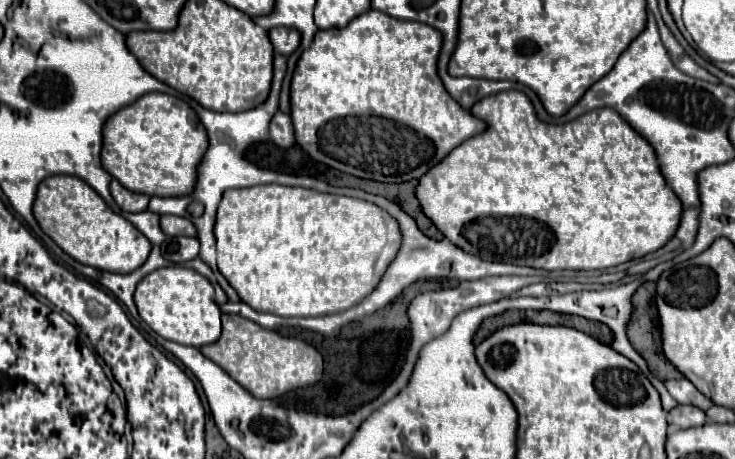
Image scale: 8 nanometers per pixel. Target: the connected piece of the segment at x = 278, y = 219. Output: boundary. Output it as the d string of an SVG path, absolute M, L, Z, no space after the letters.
M262 184L262 186L226 190L222 196L222 202L218 206L218 212L216 212L214 236L216 236L216 250L218 250L218 270L230 282L230 286L238 292L240 300L258 312L270 312L276 316L322 316L322 314L334 314L334 312L352 308L354 304L358 304L358 300L362 300L366 294L370 294L370 290L378 284L378 280L382 278L382 272L388 268L388 264L394 260L394 256L400 248L398 222L392 216L388 216L382 208L378 208L370 202L358 200L358 198L322 194L316 190L290 188L290 186L278 186L278 184Z

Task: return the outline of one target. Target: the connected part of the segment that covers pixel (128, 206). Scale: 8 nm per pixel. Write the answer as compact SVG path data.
M118 180L110 182L110 194L112 194L114 202L120 206L120 210L124 210L124 212L144 212L148 208L150 198L146 194L130 192Z

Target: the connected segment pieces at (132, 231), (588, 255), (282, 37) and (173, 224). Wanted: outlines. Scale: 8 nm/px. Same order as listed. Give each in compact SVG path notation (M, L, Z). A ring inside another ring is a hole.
M48 176L40 182L34 200L34 218L68 256L76 262L118 274L134 272L150 254L152 244L126 218L112 212L108 204L82 180L74 176Z
M508 90L508 92L498 92L498 94L494 94L494 96L486 96L484 100L478 100L478 102L470 108L470 114L478 116L480 120L484 120L484 122L486 122L486 130L484 130L480 136L472 136L470 140L466 140L466 142L462 142L458 148L454 148L454 152L450 152L450 156L446 156L446 160L444 160L442 164L438 164L438 166L434 166L430 172L426 172L426 176L422 176L422 180L420 180L418 186L416 186L416 198L418 198L418 202L420 202L422 212L434 222L434 226L436 226L454 246L462 248L464 252L470 252L470 254L474 254L474 256L478 256L478 258L482 258L482 260L490 260L490 262L506 262L506 264L516 264L516 266L520 266L520 264L532 264L532 268L542 268L542 270L604 270L604 268L618 266L618 264L624 264L624 262L634 260L634 258L642 258L642 256L646 256L648 252L654 252L654 250L662 248L662 246L674 236L674 232L676 232L676 228L678 228L678 222L680 222L680 212L682 212L680 200L678 200L676 194L666 186L666 182L664 182L664 178L662 178L662 174L660 174L660 170L658 170L658 162L656 162L656 154L654 154L652 146L650 146L646 140L642 140L642 136L636 134L636 132L618 116L618 112L614 112L612 108L598 108L598 110L586 112L586 114L582 114L580 118L572 120L570 124L544 124L544 122L540 122L540 120L536 118L530 100L528 100L522 92L518 92L518 90Z
M272 28L268 32L268 38L274 46L274 52L282 56L290 56L300 44L300 36L294 28Z
M160 216L160 228L166 236L196 236L194 224L180 216Z

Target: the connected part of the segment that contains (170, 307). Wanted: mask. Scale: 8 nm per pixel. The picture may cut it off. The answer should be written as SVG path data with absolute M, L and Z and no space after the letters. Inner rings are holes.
M168 266L154 270L154 274L148 274L138 282L134 302L140 318L166 340L200 348L220 338L222 312L214 302L214 288L202 274L192 268Z

